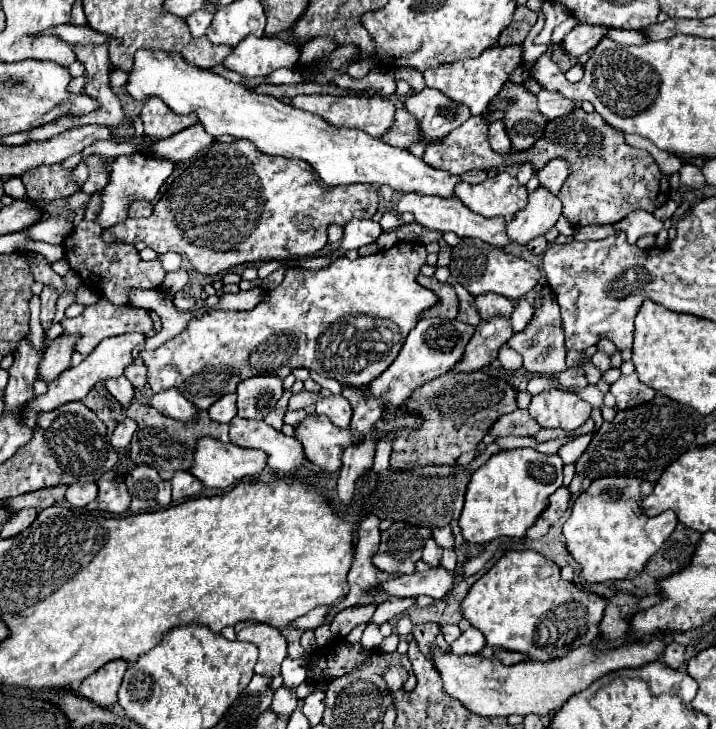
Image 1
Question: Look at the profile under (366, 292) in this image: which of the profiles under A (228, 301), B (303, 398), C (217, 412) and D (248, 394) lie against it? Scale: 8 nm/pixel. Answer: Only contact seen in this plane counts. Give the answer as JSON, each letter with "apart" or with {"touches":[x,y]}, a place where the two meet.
{"A":{"touches":[241,310]},"B":"apart","C":{"touches":[220,398]},"D":{"touches":[256,376]}}

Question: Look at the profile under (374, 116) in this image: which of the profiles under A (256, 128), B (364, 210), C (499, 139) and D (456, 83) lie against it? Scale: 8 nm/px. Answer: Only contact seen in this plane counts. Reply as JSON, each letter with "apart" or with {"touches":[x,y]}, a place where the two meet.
{"A":{"touches":[334,124]},"B":"apart","C":"apart","D":"apart"}

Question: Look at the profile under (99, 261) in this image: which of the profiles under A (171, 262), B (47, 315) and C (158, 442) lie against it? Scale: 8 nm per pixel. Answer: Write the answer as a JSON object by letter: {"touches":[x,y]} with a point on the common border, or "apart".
{"A":{"touches":[162,264]},"B":"apart","C":"apart"}

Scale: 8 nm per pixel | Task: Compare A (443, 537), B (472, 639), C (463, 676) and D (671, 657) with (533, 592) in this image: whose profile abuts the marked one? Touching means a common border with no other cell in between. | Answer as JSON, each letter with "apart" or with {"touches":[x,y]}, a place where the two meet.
{"A":"apart","B":{"touches":[481,632]},"C":{"touches":[561,656]},"D":"apart"}

